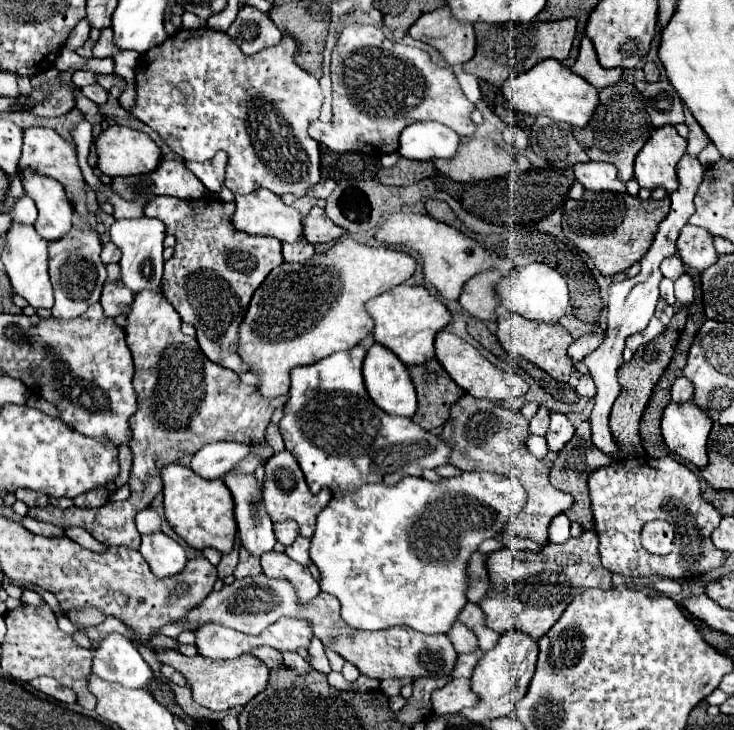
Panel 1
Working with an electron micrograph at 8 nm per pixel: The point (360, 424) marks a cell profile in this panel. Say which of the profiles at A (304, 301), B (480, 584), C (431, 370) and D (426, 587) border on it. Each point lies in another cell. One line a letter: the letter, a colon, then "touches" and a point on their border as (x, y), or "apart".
A: touches (315, 362)
B: apart
C: touches (419, 426)
D: touches (375, 482)

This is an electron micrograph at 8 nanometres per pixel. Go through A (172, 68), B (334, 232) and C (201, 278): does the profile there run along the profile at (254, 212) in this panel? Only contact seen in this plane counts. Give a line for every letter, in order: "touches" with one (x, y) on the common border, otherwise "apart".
A: touches (257, 190)
B: touches (302, 228)
C: touches (250, 233)

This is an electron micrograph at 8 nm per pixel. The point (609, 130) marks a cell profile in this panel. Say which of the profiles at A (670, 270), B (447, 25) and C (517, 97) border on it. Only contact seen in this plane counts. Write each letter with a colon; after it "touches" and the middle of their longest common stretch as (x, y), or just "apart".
A: apart
B: apart
C: touches (591, 114)

